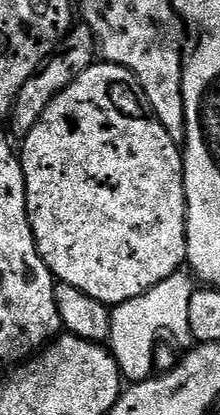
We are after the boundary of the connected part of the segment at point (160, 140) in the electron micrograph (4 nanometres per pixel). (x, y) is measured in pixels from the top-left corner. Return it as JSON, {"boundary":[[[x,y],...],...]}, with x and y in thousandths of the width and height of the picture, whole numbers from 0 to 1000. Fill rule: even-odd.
{"boundary":[[[432,152],[409,157],[345,193],[255,239],[236,239],[227,255],[182,277],[182,296],[145,306],[145,316],[114,323],[118,340],[91,349],[91,386],[109,431],[118,434],[118,506],[136,520],[136,545],[164,576],[173,610],[200,624],[232,658],[277,684],[323,687],[382,711],[436,720],[486,740],[559,735],[582,720],[618,720],[655,711],[691,692],[755,677],[791,658],[832,646],[845,629],[845,419],[836,414],[836,369],[814,342],[791,340],[745,316],[727,287],[691,267],[645,214],[623,181],[559,157],[495,152]]]}

